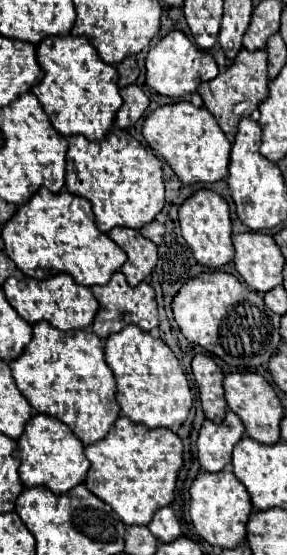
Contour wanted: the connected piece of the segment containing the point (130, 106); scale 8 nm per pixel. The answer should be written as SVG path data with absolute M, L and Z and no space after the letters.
M137 85L123 87L121 89L121 97L123 97L123 107L117 113L115 123L121 129L127 129L127 127L135 125L141 119L141 115L149 107L149 99L147 99L147 95Z

